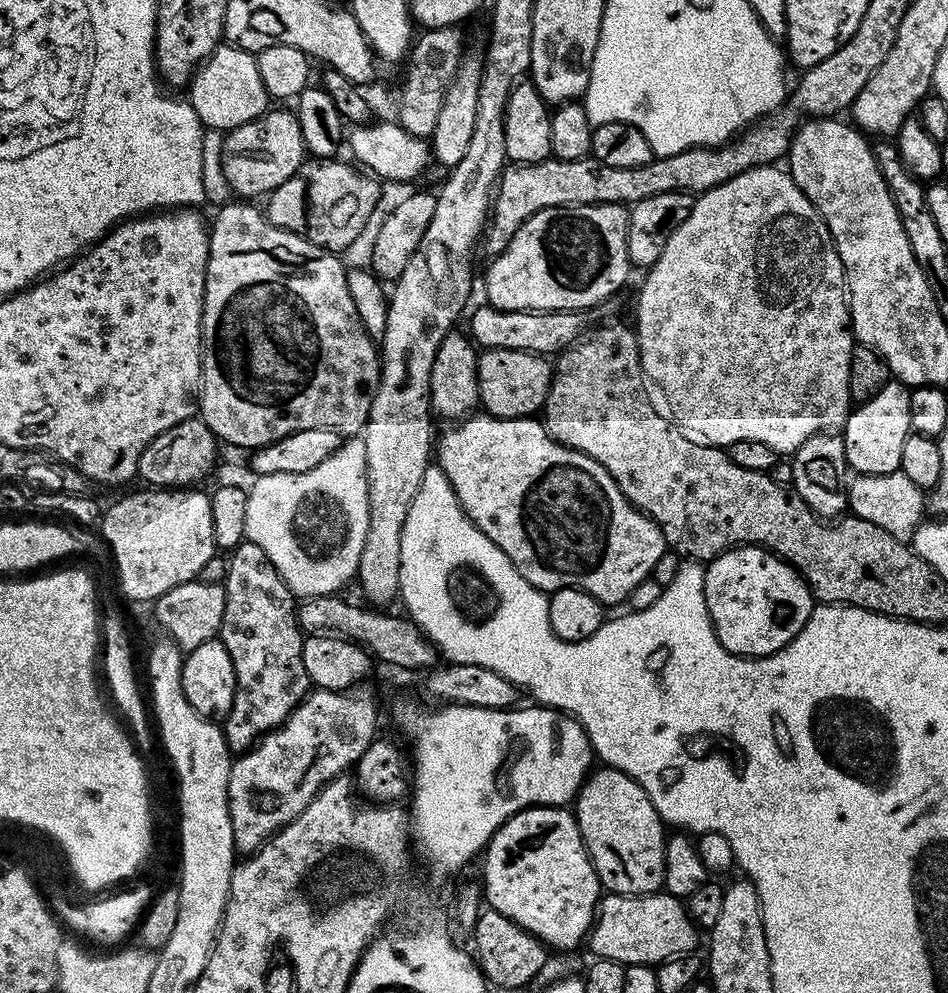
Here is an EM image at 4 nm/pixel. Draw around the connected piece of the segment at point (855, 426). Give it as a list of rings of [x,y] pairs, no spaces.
[[[892,378],[874,398],[853,407],[842,429],[849,469],[859,475],[884,475],[899,469],[902,442],[912,432],[910,418],[910,388]]]

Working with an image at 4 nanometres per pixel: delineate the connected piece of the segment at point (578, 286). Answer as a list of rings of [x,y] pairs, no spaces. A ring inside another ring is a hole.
[[[579,204],[578,206],[558,206],[557,208],[547,208],[538,210],[510,238],[506,250],[502,250],[497,256],[491,257],[492,265],[488,268],[488,273],[484,276],[484,288],[488,291],[487,303],[491,307],[503,312],[580,312],[584,308],[592,308],[595,304],[600,304],[603,300],[608,300],[624,283],[628,280],[630,265],[626,254],[626,230],[628,229],[628,208],[623,204]]]

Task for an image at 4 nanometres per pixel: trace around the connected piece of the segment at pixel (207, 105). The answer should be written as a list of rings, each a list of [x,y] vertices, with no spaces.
[[[227,42],[221,43],[220,47],[215,48],[211,56],[204,61],[202,67],[192,78],[190,91],[192,91],[192,96],[190,95],[191,106],[198,114],[205,129],[231,130],[258,118],[270,108],[270,97],[262,82],[262,74],[258,74],[255,55],[247,52],[245,48],[238,48]]]

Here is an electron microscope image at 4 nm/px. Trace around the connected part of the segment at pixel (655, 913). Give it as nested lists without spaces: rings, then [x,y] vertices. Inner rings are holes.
[[[661,890],[652,892],[649,896],[617,896],[608,894],[601,899],[595,920],[592,921],[592,930],[586,937],[586,948],[593,953],[593,957],[601,960],[613,960],[625,966],[632,964],[647,964],[655,966],[666,962],[675,956],[690,956],[697,951],[701,933],[688,916],[687,907],[681,897],[670,896]]]

